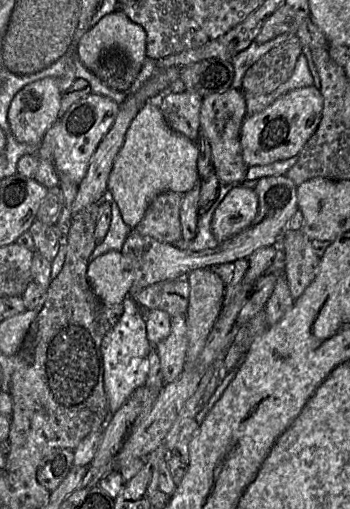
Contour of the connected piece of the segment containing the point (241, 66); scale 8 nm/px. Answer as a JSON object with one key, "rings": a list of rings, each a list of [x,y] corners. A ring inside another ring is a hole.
{"rings":[[[293,33],[281,34],[263,44],[253,41],[245,50],[235,55],[232,59],[234,78],[230,88],[241,89],[242,80],[246,71],[265,53],[275,46],[287,41]]]}

